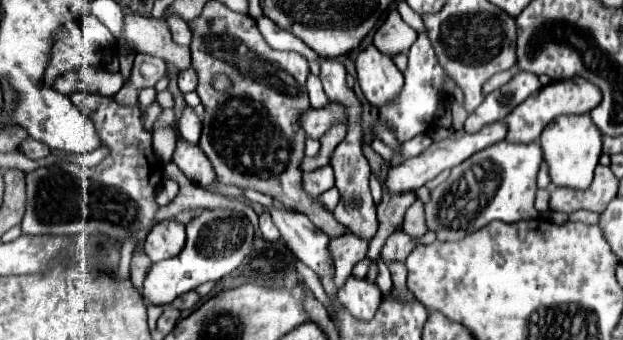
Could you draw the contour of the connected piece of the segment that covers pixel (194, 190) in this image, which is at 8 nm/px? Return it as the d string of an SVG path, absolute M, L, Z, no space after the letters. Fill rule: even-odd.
M167 163L165 165L165 177L171 177L179 183L179 193L177 197L167 205L167 207L161 207L159 213L157 213L157 221L161 219L171 219L175 217L177 213L185 211L185 209L205 209L205 207L227 207L227 209L233 209L233 211L243 211L244 215L250 220L254 227L255 236L261 237L259 229L259 216L254 210L247 206L243 201L239 199L229 199L229 197L223 197L223 195L215 195L215 193L209 193L197 185L193 185L179 169L175 163Z

